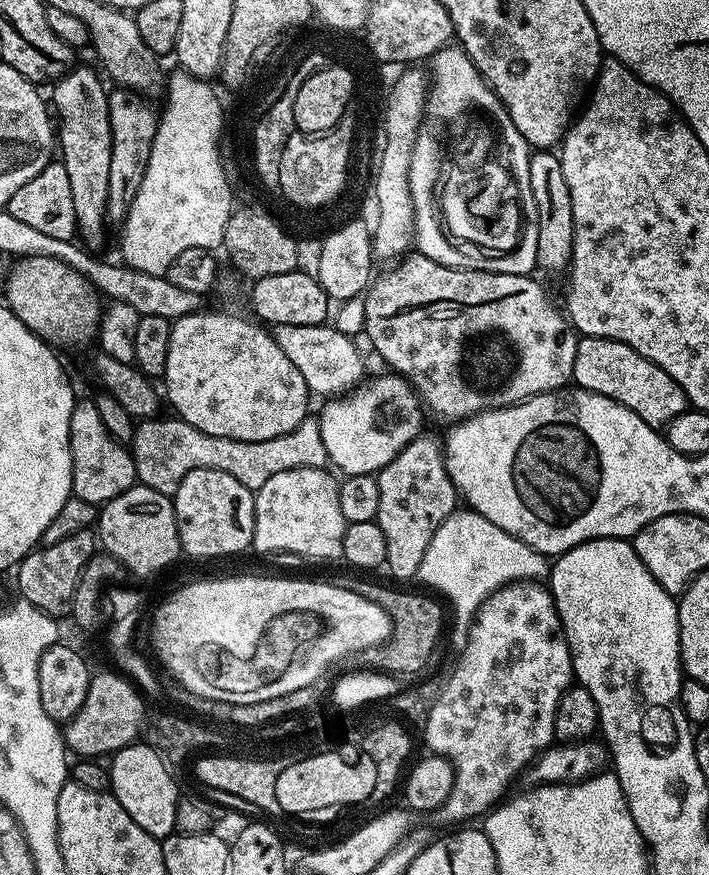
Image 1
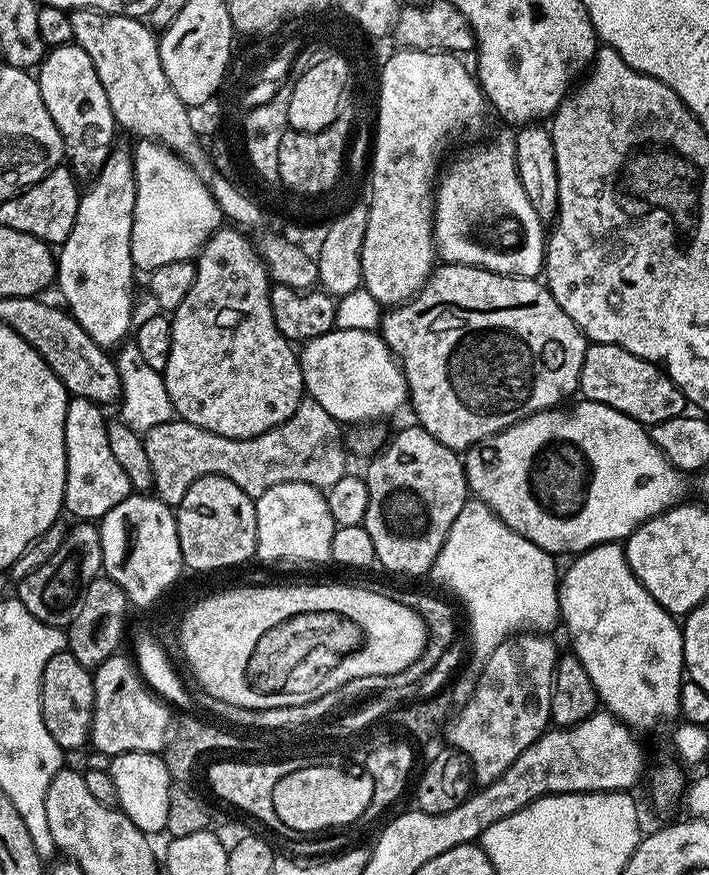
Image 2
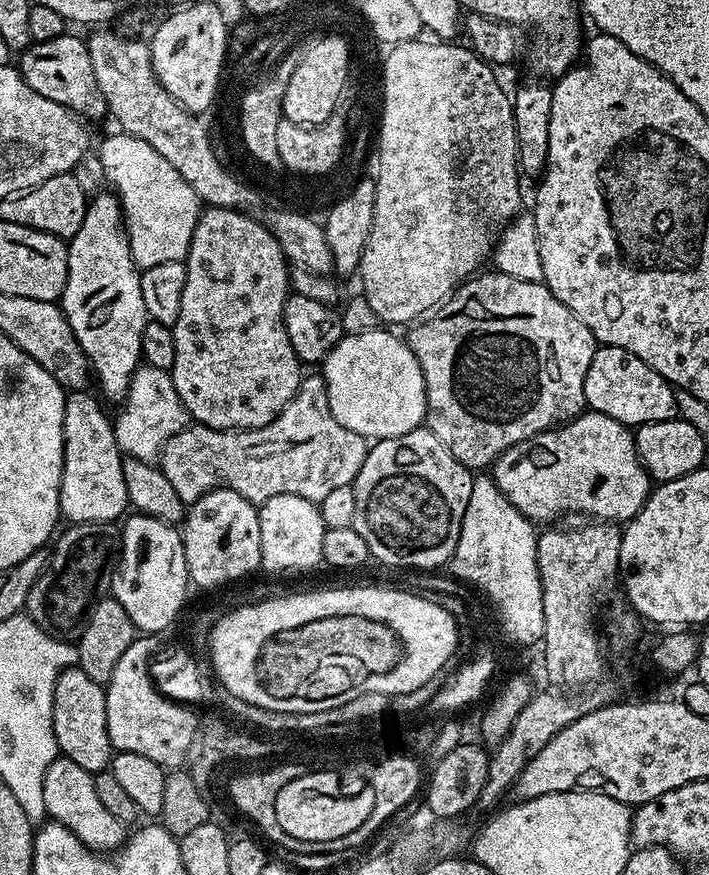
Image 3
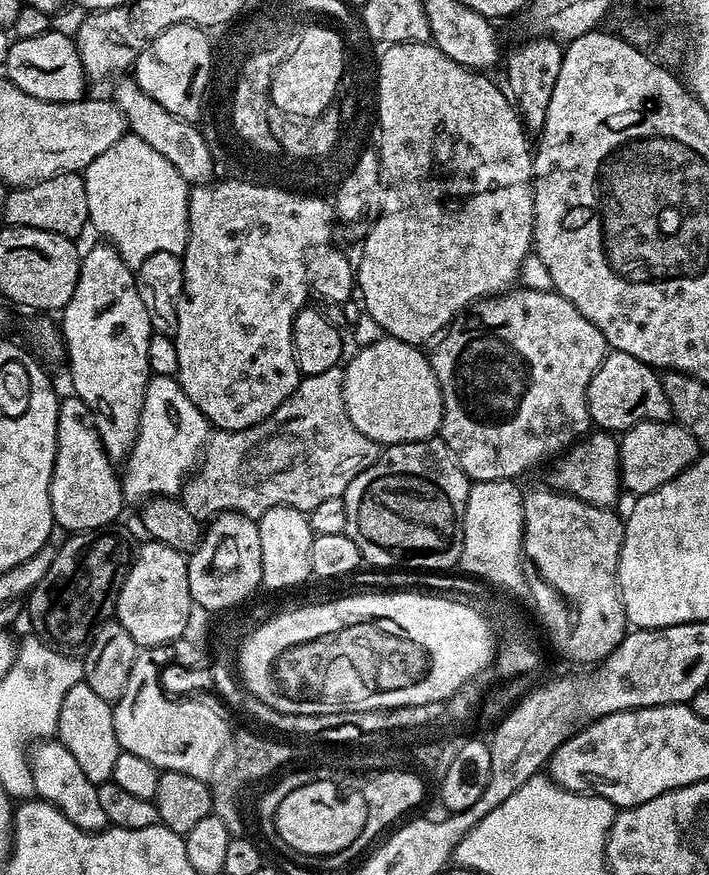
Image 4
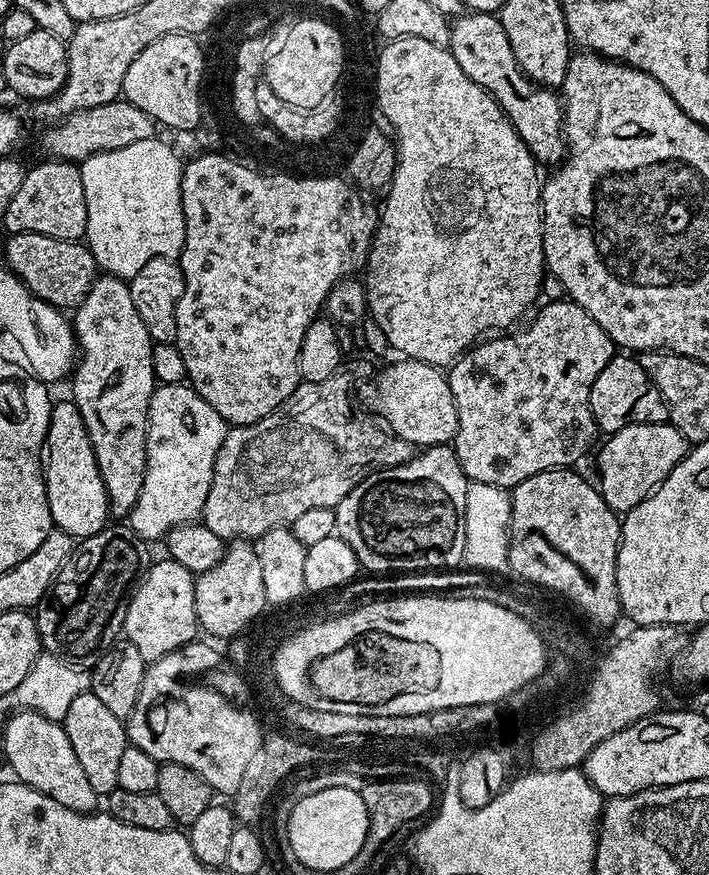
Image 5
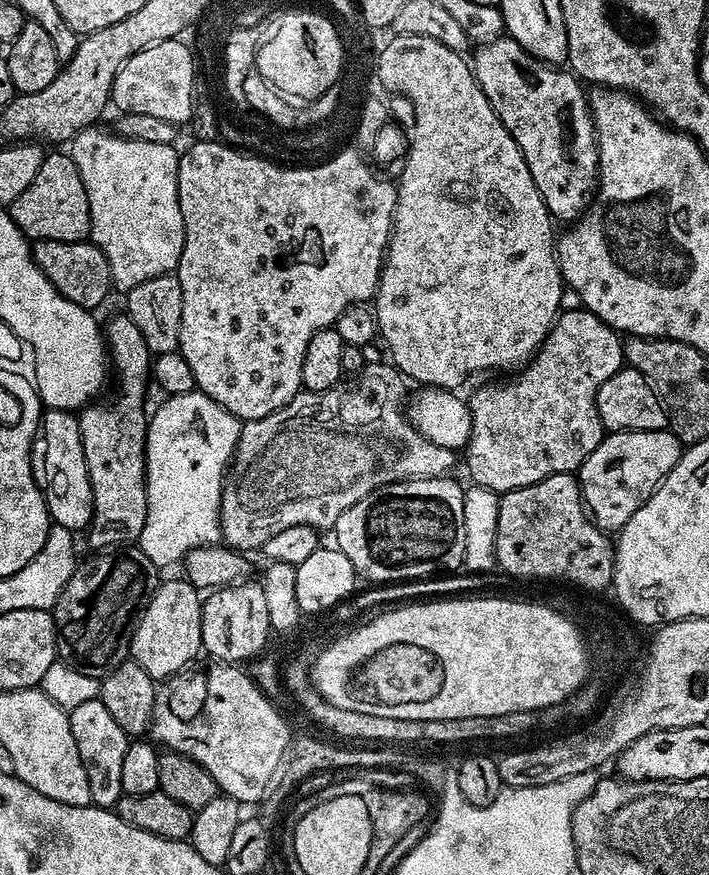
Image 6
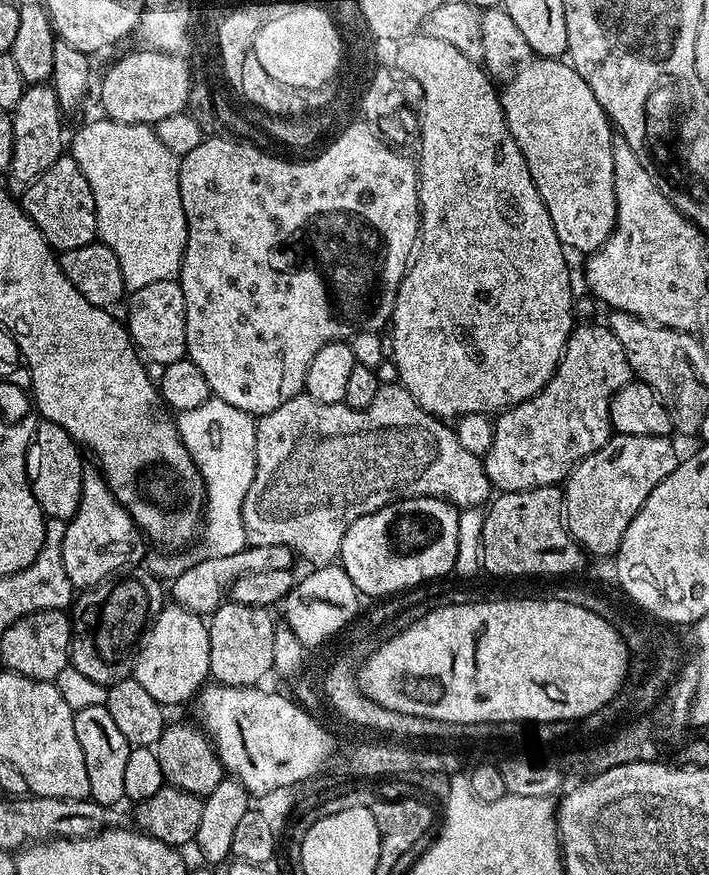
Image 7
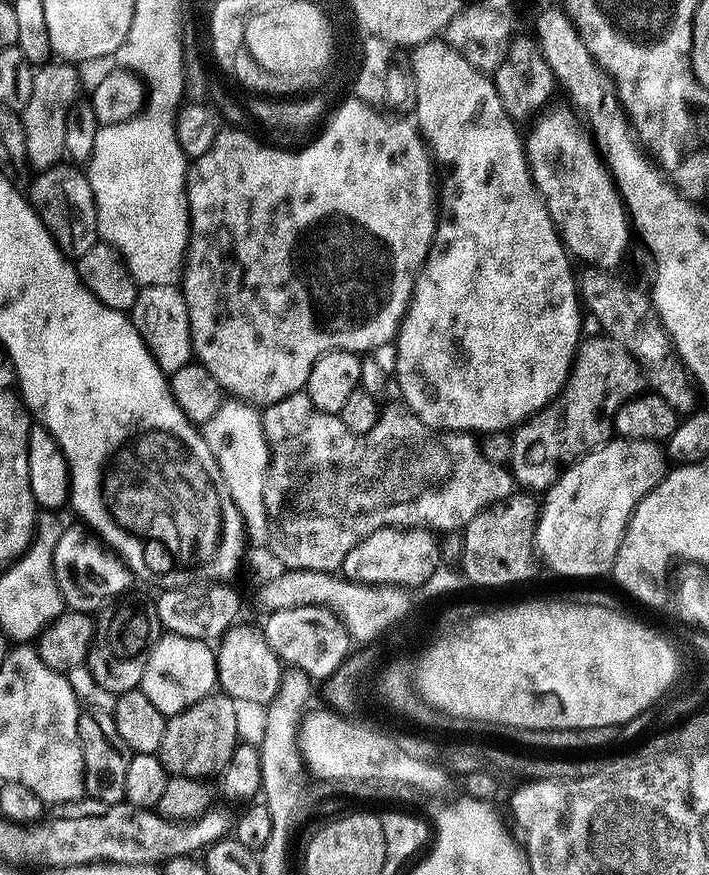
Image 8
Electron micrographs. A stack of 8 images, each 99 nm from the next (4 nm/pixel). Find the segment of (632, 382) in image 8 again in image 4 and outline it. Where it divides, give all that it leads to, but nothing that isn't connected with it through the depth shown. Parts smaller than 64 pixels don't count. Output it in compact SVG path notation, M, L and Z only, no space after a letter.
M516 286L501 295L478 300L463 313L462 318L457 319L435 341L435 344L436 349L430 352L430 359L444 399L444 417L440 423L439 435L442 437L444 445L456 457L462 471L468 475L469 481L516 480L535 460L540 460L543 456L552 456L555 452L563 453L589 435L590 429L593 427L592 419L588 413L590 378L594 378L609 347L603 334L598 330L598 326L594 326L594 322L587 320L569 300L559 296L555 290L539 292L523 286Z

